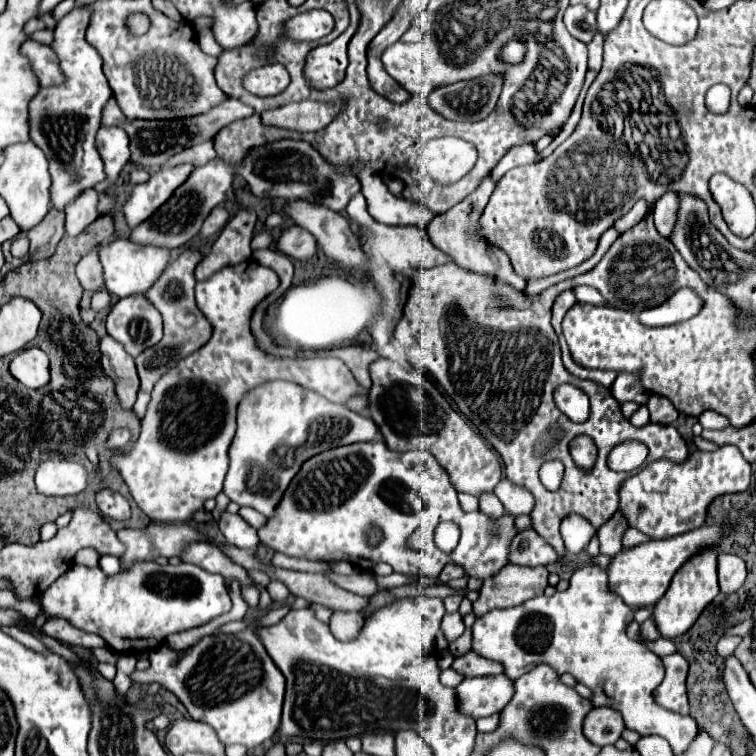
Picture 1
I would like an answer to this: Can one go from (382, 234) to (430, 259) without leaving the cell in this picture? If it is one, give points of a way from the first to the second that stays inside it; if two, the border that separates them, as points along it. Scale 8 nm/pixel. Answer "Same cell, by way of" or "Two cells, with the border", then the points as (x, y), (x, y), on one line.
Same cell, by way of (405, 254)

